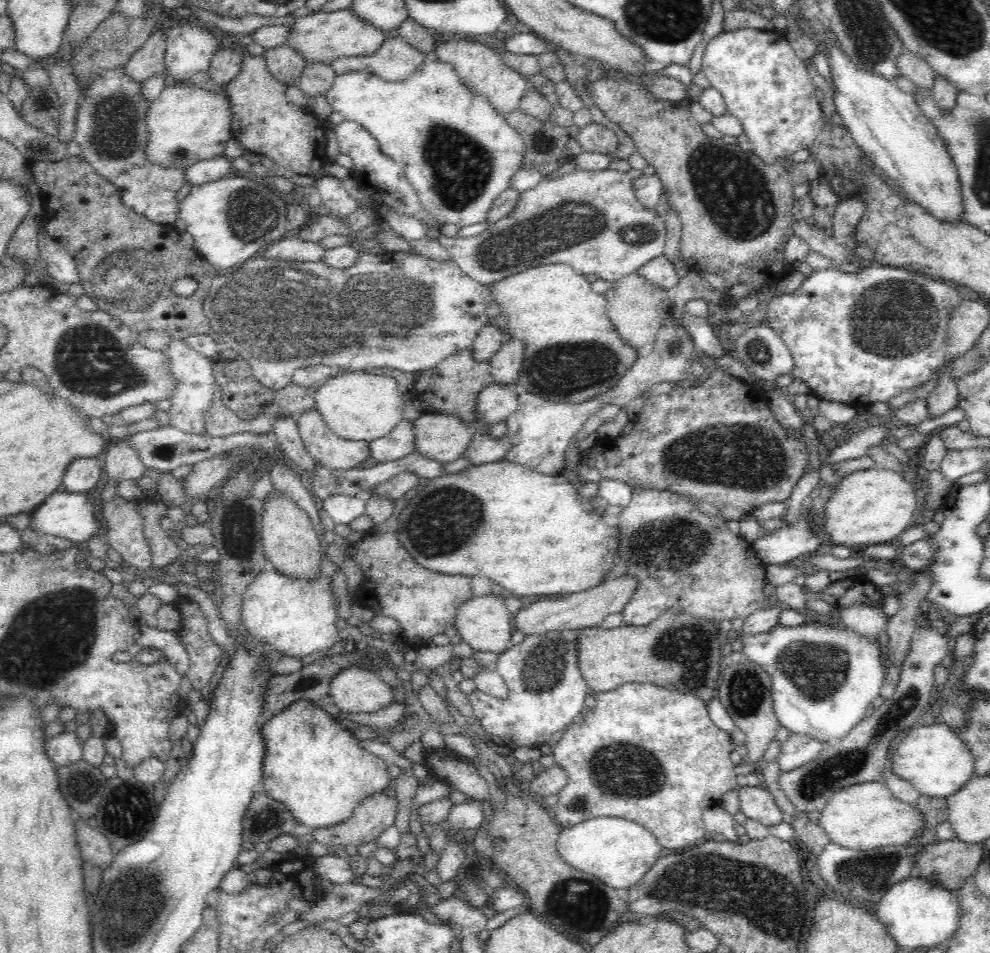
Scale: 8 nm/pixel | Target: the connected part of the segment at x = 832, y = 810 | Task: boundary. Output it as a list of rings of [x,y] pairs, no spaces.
[[[861,782],[841,788],[819,811],[817,821],[830,842],[852,850],[906,845],[919,833],[922,817],[914,806],[898,801],[883,782]]]

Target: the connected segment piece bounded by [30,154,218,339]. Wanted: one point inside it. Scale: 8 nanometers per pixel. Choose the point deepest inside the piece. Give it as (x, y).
(127, 265)

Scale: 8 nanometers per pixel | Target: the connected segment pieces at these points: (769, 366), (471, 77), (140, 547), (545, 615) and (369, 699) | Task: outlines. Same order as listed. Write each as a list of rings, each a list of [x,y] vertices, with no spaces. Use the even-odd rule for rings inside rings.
[[[765,323],[744,330],[735,340],[733,353],[748,368],[754,378],[766,381],[768,390],[778,388],[774,379],[779,374],[790,373],[793,365],[792,353],[788,350],[785,342],[774,332],[771,326]]]
[[[458,37],[450,40],[440,38],[431,57],[440,63],[450,65],[456,71],[462,86],[472,92],[472,95],[484,97],[498,115],[505,116],[518,111],[522,98],[529,88],[527,78],[506,67],[502,63],[502,57],[495,50],[482,46],[470,38]]]
[[[115,495],[113,500],[102,507],[102,519],[106,522],[108,545],[120,554],[123,565],[134,572],[137,570],[142,572],[153,566],[150,548],[144,539],[144,521],[142,521],[142,514],[138,513],[139,504],[140,501],[136,503],[122,501]]]
[[[621,576],[616,580],[610,580],[584,590],[582,593],[572,593],[568,598],[562,600],[540,600],[534,604],[526,604],[522,610],[515,612],[512,623],[515,630],[519,630],[524,636],[534,636],[534,634],[546,634],[550,630],[574,630],[579,631],[584,628],[592,628],[601,625],[607,614],[620,613],[622,607],[632,594],[634,588],[638,586],[634,577]]]
[[[368,668],[338,669],[330,679],[329,696],[340,711],[374,712],[394,702],[390,686]]]

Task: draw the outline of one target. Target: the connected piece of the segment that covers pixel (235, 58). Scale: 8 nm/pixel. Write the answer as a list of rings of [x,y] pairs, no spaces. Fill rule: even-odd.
[[[240,46],[234,50],[232,48],[218,49],[214,53],[212,63],[208,68],[208,78],[214,84],[219,84],[220,86],[228,84],[238,75],[240,68],[242,68],[242,53],[246,52]]]

